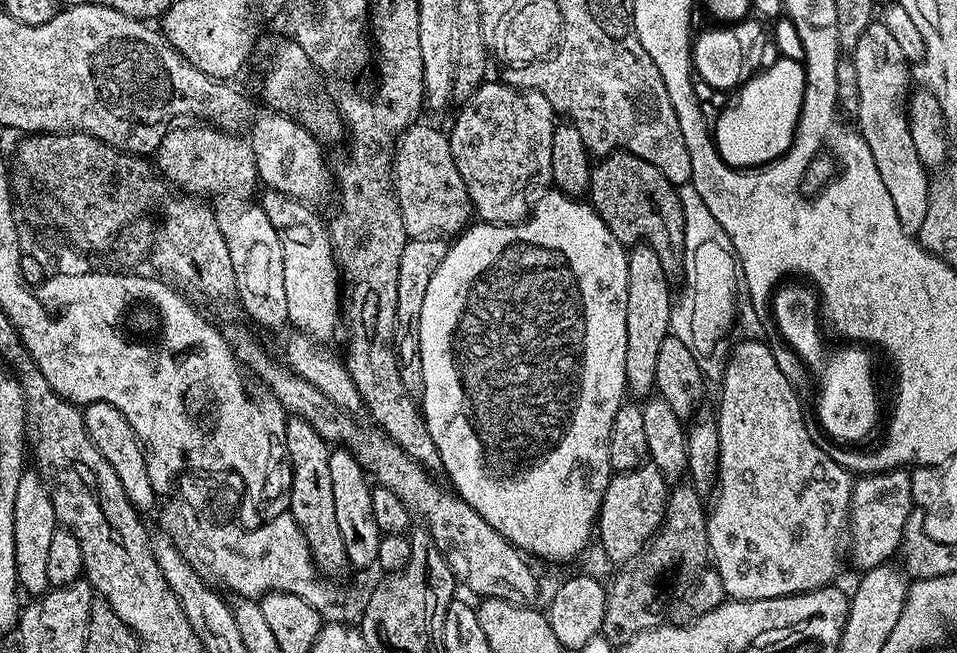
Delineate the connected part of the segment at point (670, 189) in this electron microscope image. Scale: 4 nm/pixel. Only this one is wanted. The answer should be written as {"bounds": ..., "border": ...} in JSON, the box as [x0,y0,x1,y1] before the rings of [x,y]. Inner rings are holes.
{"bounds":[586,151,685,276],"border":[[[615,151],[597,159],[591,165],[591,176],[589,178],[589,186],[586,191],[587,199],[596,196],[596,201],[591,203],[594,211],[597,208],[622,208],[616,210],[616,226],[612,226],[610,231],[619,240],[620,244],[625,248],[633,247],[639,243],[649,244],[649,246],[658,254],[658,258],[662,259],[662,266],[670,276],[676,276],[685,265],[684,259],[684,215],[682,214],[682,206],[680,195],[674,185],[667,178],[660,180],[662,174],[658,170],[658,166],[648,168],[648,161],[640,157],[636,157],[634,153]],[[640,192],[648,192],[648,204],[632,204],[628,202],[628,198],[636,198]]]}

